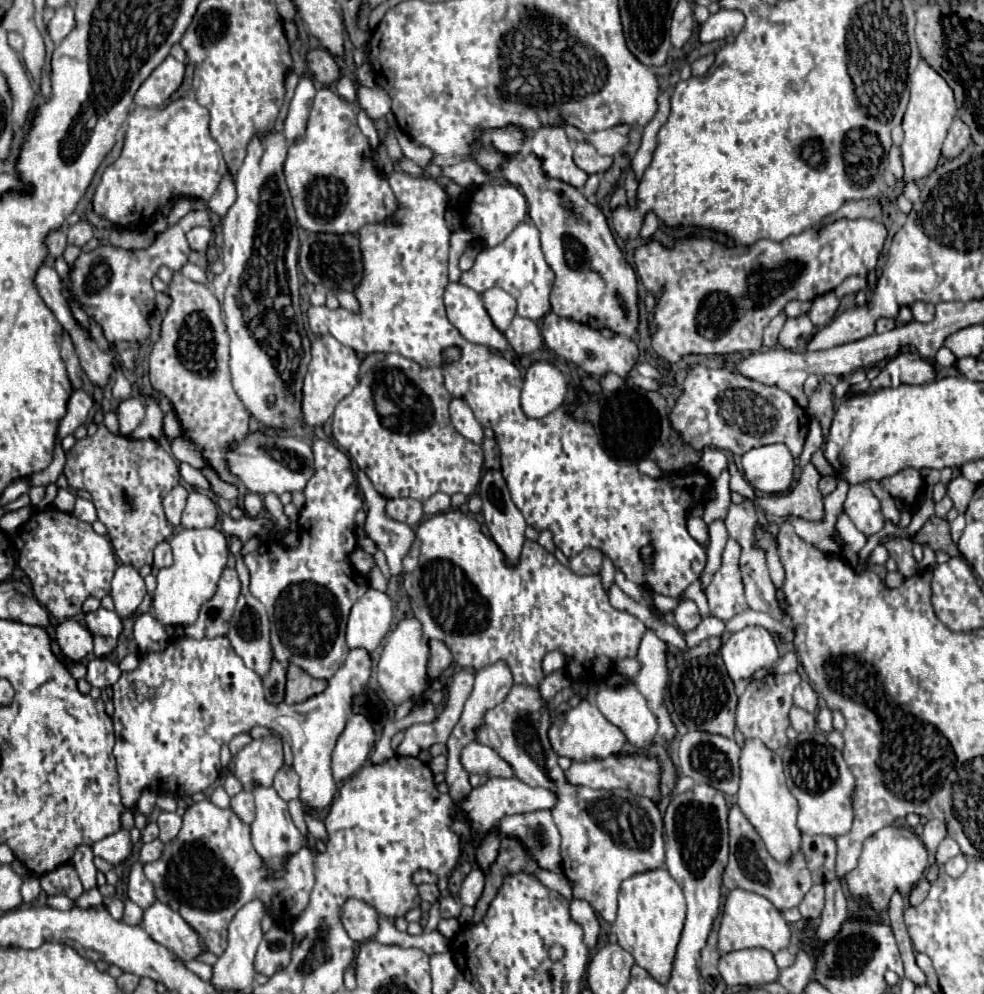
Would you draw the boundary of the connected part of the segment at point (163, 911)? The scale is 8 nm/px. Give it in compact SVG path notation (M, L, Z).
M159 900L145 910L141 928L155 942L163 944L185 962L195 960L205 952L205 946L199 942L199 934L179 916L179 912L171 910Z

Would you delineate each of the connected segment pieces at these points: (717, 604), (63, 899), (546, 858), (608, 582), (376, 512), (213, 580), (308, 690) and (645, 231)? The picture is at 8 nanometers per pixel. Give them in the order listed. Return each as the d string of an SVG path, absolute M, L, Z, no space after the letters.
M731 538L727 540L721 568L715 572L713 582L705 590L705 596L711 616L717 616L725 622L749 608L739 576L739 544L735 544Z
M51 896L49 902L47 902L51 908L57 908L57 910L69 910L75 906L75 902L67 896Z
M537 810L531 814L505 816L499 824L501 836L519 836L525 848L533 854L535 862L551 872L561 872L559 854L559 830L555 828L549 810Z
M603 560L603 568L601 568L601 582L603 582L603 588L605 592L609 592L609 588L613 586L613 580L615 580L615 566L611 564L611 560Z
M357 472L359 486L365 496L367 504L367 520L365 520L365 534L381 548L387 556L387 564L391 568L393 576L401 574L401 560L409 552L415 532L403 522L397 522L389 516L385 516L385 504L387 500L373 488L371 480L363 472Z
M203 528L203 530L179 530L169 538L173 548L173 566L161 568L157 572L157 588L153 592L151 612L155 620L163 626L189 626L197 620L199 608L211 600L215 594L219 576L227 564L227 540L221 530L217 528Z
M289 666L287 670L287 690L285 690L285 702L297 704L305 702L307 698L323 692L327 686L327 680L315 680L307 672L303 672L299 666Z
M647 214L645 222L643 222L643 228L641 228L641 238L649 240L655 234L657 228L659 228L659 220L655 218L655 214Z

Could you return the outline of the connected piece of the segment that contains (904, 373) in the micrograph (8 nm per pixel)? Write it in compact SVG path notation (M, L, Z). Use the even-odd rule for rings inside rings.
M901 352L883 366L881 374L871 380L871 386L877 390L895 388L899 384L927 384L933 382L935 376L937 372L931 360L925 360L913 352Z

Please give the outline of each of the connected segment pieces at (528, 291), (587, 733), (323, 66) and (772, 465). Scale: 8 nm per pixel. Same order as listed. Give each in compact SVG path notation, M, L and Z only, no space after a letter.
M521 222L507 240L497 244L495 248L485 248L477 254L471 270L463 272L459 282L473 288L475 292L483 294L485 290L499 286L509 292L517 300L517 314L531 320L541 320L549 310L549 292L555 274L551 272L549 264L543 258L541 244L539 244L539 230L533 224Z
M581 700L575 708L571 708L571 710L557 716L553 721L551 730L549 730L549 740L551 740L552 748L555 748L555 752L559 756L567 756L571 760L607 758L611 754L619 754L623 744L627 742L625 734L617 726L613 726L599 712L599 708L589 700Z
M311 50L307 54L307 62L309 62L309 70L311 70L313 78L319 84L329 86L331 82L335 82L339 78L339 68L335 64L335 58L327 50Z
M769 444L743 454L743 474L763 494L781 494L791 488L795 462L785 444Z

